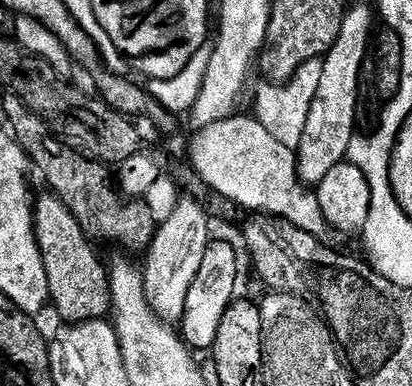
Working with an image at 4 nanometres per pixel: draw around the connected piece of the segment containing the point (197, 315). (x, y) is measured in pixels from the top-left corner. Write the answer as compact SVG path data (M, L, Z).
M211 242L204 254L204 261L200 264L200 271L196 273L188 291L184 304L184 313L180 322L180 338L187 347L195 352L209 352L216 341L216 333L220 333L220 321L224 321L224 313L236 298L238 287L238 255L230 243Z

